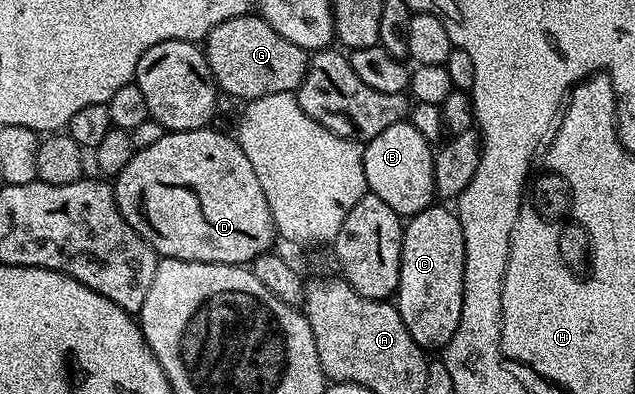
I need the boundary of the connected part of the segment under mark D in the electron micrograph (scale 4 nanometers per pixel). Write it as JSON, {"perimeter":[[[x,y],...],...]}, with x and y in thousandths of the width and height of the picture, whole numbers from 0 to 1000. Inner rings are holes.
{"perimeter":[[[339,322],[323,327],[306,327],[304,332],[268,332],[258,335],[241,373],[214,378],[209,404],[197,414],[197,424],[187,437],[187,447],[180,452],[178,477],[181,485],[181,513],[191,536],[191,546],[230,612],[238,619],[252,655],[277,652],[287,662],[321,662],[323,668],[342,668],[343,673],[380,673],[387,675],[397,662],[403,662],[414,642],[428,629],[427,622],[436,612],[430,546],[424,536],[424,515],[417,515],[417,485],[411,485],[411,464],[405,464],[405,444],[398,437],[398,424],[392,416],[392,404],[386,404],[386,383],[380,383],[375,355],[369,345],[356,348],[351,338],[343,338]]]}

